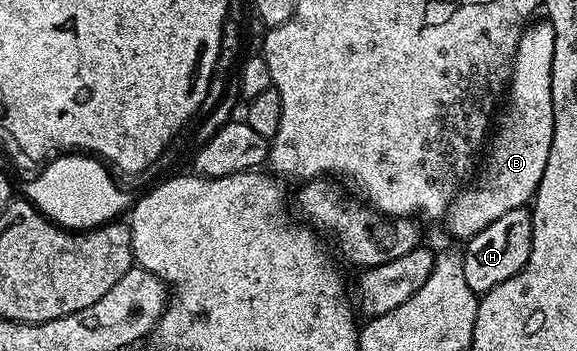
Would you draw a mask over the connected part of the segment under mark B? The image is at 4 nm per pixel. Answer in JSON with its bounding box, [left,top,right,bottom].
[448,18,554,242]

